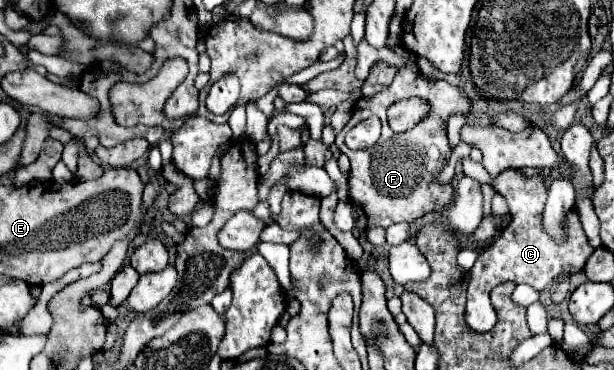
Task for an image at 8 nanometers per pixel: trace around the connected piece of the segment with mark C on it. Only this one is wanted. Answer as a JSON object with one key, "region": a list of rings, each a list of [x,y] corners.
{"region":[[[470,157],[460,159],[464,167],[464,175],[480,181],[490,183],[504,199],[508,201],[508,207],[514,215],[514,221],[496,237],[496,241],[480,253],[472,267],[472,281],[468,285],[468,303],[466,303],[466,323],[472,331],[486,333],[496,325],[496,311],[490,305],[490,291],[506,281],[512,283],[526,283],[534,287],[536,291],[546,289],[550,283],[554,283],[562,275],[572,275],[584,269],[586,259],[592,255],[592,247],[582,231],[582,223],[576,215],[576,211],[570,211],[566,217],[566,239],[554,241],[544,229],[542,229],[542,211],[546,203],[546,185],[542,181],[542,175],[522,175],[518,169],[502,171],[496,177],[490,177],[488,171],[482,167],[482,163],[474,163]]]}

